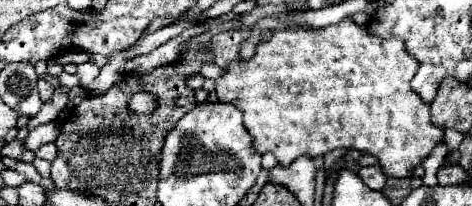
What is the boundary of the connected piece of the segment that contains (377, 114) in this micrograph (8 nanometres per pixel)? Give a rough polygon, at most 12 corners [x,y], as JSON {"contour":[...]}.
{"contour":[[279,29],[215,93],[281,165],[411,177],[443,131],[401,39]]}

